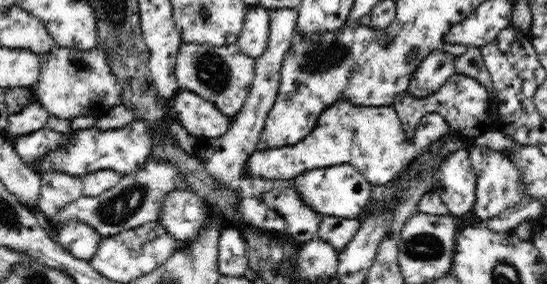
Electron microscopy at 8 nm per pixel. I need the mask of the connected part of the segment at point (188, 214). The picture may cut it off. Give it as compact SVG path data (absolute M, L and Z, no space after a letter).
M173 190L162 204L160 223L180 244L189 243L209 220L210 208L190 190Z

